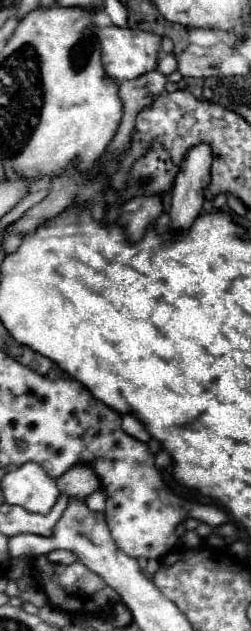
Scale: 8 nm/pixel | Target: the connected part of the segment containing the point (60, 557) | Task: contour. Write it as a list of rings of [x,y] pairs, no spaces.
[[[55,550],[55,552],[47,554],[47,558],[51,562],[57,562],[57,564],[73,564],[77,560],[77,556],[73,552],[67,552],[67,550]]]

